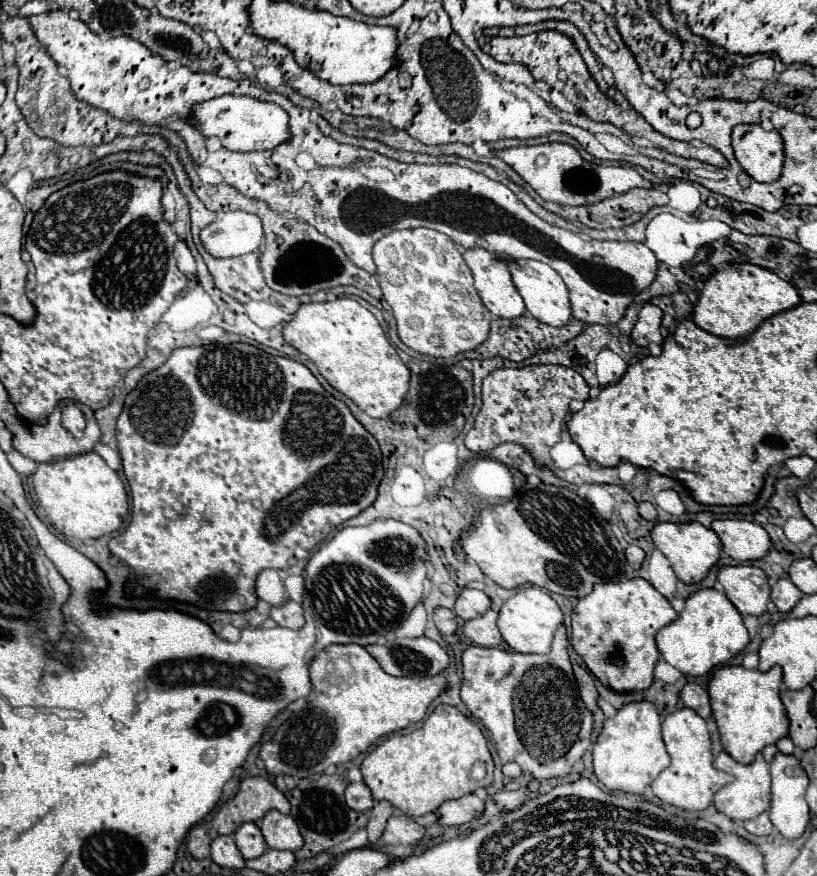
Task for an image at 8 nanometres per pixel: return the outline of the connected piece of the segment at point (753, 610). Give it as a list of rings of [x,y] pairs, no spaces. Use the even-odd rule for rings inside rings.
[[[738,564],[738,566],[724,566],[718,572],[718,582],[724,586],[726,596],[730,598],[730,602],[738,608],[738,612],[742,616],[760,616],[768,610],[768,602],[770,602],[771,588],[769,587],[767,576],[763,570],[756,566],[748,566],[748,564]]]

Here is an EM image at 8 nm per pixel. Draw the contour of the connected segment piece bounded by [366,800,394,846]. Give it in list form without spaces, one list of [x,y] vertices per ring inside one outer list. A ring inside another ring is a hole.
[[[382,800],[382,802],[376,802],[376,804],[374,804],[374,808],[372,808],[372,812],[370,812],[368,826],[366,826],[370,846],[374,846],[374,844],[376,844],[376,840],[382,836],[384,826],[386,826],[386,820],[392,816],[392,812],[394,812],[394,808],[392,808],[392,804],[390,804],[390,802],[386,802],[386,800]]]

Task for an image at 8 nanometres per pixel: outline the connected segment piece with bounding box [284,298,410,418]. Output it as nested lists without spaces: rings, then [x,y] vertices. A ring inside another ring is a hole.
[[[352,298],[302,304],[284,326],[284,338],[298,352],[306,354],[336,390],[354,400],[372,418],[388,418],[408,392],[408,366],[388,342],[374,314]]]

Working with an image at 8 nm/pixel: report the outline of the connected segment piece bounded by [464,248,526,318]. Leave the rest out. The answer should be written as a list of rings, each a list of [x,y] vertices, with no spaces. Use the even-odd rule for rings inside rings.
[[[484,248],[466,250],[464,260],[474,274],[474,288],[494,316],[518,318],[526,312],[524,300],[514,288],[506,260]]]

